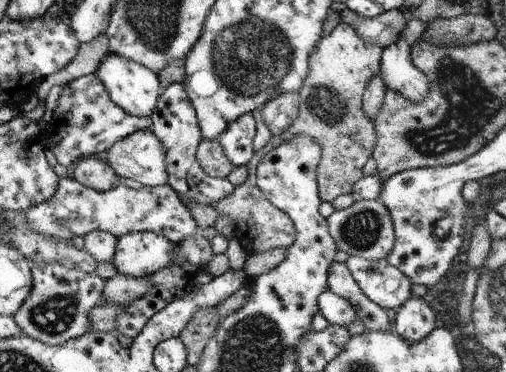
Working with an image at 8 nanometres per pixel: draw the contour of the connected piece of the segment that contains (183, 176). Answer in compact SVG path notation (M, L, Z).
M183 82L173 83L163 92L159 98L158 106L152 116L150 130L163 142L167 148L169 182L176 192L190 204L211 205L216 204L224 197L230 197L236 192L236 186L228 179L211 177L203 171L198 159L198 148L203 142L202 128L199 124L198 112L188 96L188 88Z

